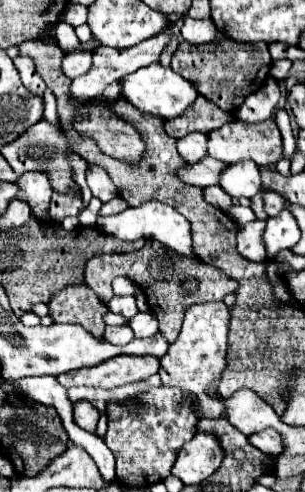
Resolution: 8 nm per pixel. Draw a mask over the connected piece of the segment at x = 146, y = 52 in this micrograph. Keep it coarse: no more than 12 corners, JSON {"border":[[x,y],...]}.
{"border":[[172,31],[126,49],[100,47],[76,77],[72,97],[100,97],[106,85],[158,61]]}

